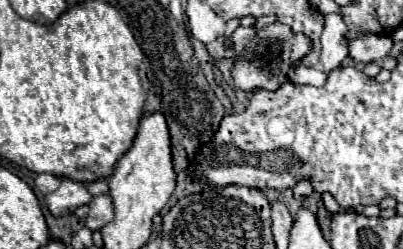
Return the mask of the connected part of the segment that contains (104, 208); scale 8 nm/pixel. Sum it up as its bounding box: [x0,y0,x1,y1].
[86,195,114,231]

